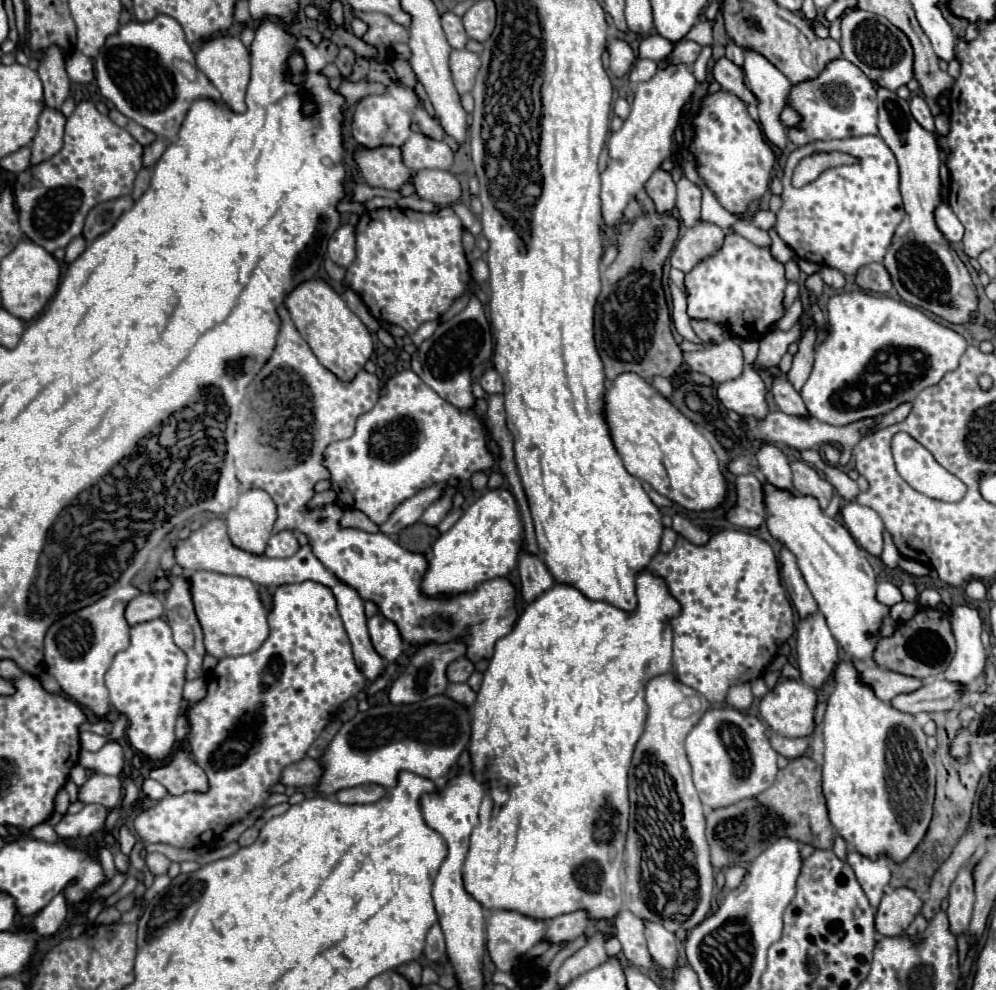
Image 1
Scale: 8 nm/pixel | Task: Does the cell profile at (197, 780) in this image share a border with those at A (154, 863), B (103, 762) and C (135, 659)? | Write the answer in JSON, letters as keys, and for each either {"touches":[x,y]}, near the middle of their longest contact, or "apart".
{"A":"apart","B":"apart","C":{"touches":[167,757]}}

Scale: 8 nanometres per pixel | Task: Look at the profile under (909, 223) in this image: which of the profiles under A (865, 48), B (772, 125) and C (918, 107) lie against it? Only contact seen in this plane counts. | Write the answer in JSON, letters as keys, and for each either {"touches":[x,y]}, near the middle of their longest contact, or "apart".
{"A":{"touches":[886,88]},"B":"apart","C":{"touches":[918,122]}}

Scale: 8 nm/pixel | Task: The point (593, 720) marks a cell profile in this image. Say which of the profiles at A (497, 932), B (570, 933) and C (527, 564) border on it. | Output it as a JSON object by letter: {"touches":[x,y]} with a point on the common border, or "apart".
{"A":{"touches":[518,912]},"B":{"touches":[572,912]},"C":{"touches":[541,594]}}

